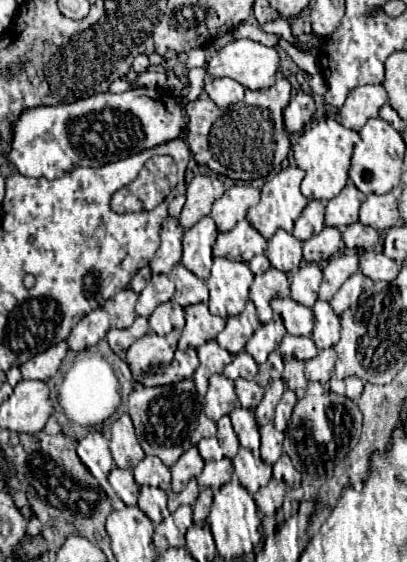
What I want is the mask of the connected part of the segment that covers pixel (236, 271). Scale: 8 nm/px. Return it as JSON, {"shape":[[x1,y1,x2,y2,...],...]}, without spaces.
{"shape":[[215,258,211,276,207,280,207,288,211,294,209,310,221,318,241,314,249,300,251,282,253,274,245,262]]}

